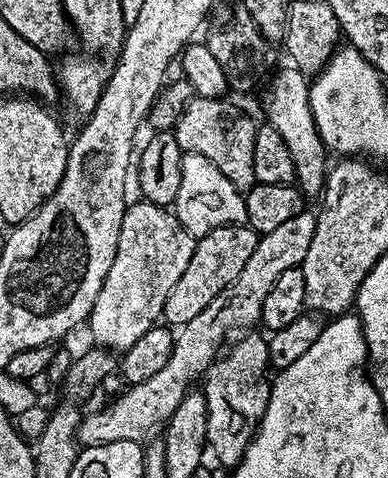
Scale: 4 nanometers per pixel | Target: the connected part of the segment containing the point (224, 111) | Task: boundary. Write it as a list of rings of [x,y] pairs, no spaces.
[[[198,95],[191,97],[192,101],[180,112],[176,120],[174,133],[178,146],[183,153],[202,154],[202,158],[210,158],[226,178],[240,193],[245,194],[255,187],[254,178],[254,138],[258,127],[257,121],[252,121],[236,104],[231,104],[228,98],[204,98]]]

